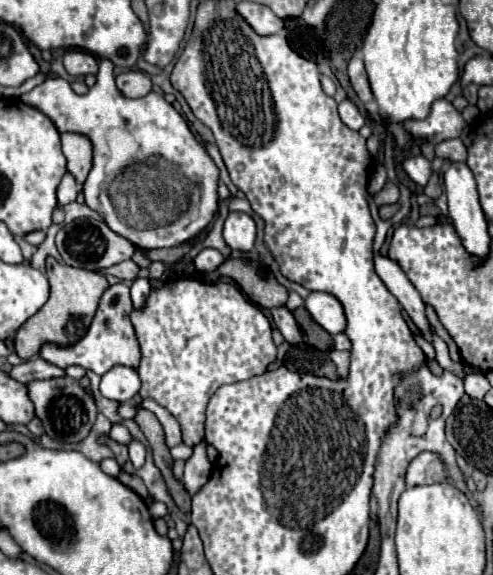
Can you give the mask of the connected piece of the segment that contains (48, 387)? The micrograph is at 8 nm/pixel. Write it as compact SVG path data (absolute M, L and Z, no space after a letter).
M69 376L31 380L27 384L27 394L35 406L35 416L41 420L43 430L49 438L53 438L55 442L77 444L85 440L85 436L89 436L97 418L97 404L93 396L79 384L79 380L73 380Z

